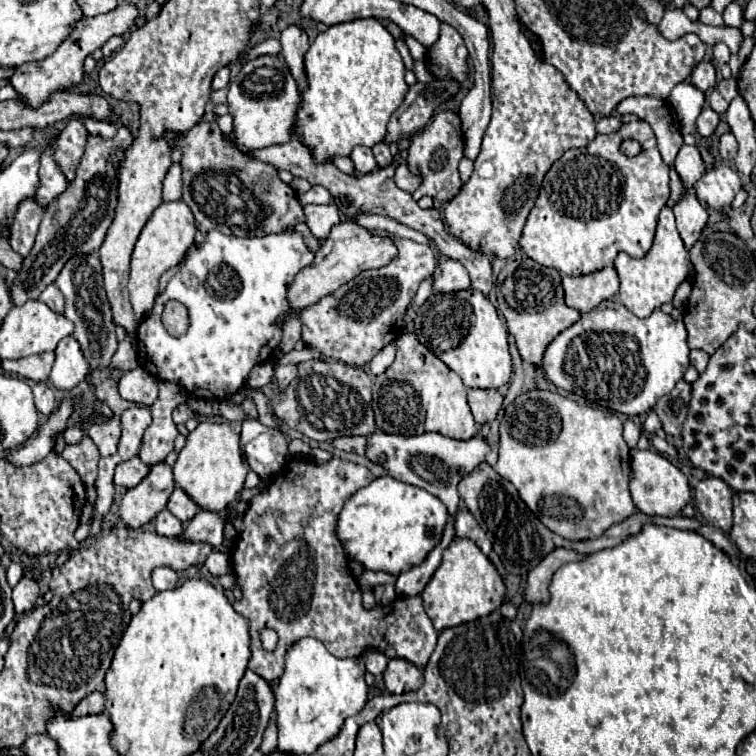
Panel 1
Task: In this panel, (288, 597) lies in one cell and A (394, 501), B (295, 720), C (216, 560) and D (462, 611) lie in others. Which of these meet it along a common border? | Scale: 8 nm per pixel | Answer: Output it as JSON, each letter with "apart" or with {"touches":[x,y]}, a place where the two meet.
{"A":{"touches":[340,512]},"B":{"touches":[323,646]},"C":{"touches":[231,561]},"D":{"touches":[427,614]}}

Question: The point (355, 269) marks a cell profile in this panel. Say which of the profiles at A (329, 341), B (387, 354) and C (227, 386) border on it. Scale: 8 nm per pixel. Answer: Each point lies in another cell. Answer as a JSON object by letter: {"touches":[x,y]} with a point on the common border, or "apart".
{"A":{"touches":[360,272]},"B":"apart","C":{"touches":[288,288]}}

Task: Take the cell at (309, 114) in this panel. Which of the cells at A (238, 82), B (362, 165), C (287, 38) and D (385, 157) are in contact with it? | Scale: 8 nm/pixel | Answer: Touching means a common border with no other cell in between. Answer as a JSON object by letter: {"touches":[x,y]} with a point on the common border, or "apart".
{"A":{"touches":[295,114]},"B":{"touches":[356,146]},"C":{"touches":[303,67]},"D":{"touches":[377,142]}}

